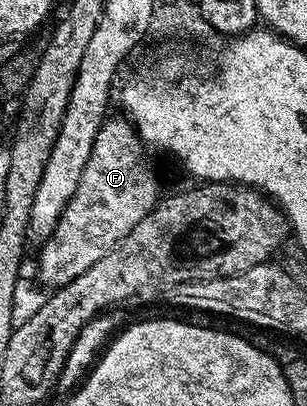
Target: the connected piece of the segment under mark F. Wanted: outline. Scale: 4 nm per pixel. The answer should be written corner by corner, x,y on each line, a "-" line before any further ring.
105,118
100,124
94,137
92,152
86,161
86,169
82,169
82,181
78,181
78,189
74,189
74,195
70,197
58,225
54,225
52,235
39,244
40,264
36,271
42,282
49,283
49,288
55,289
74,281
74,277
86,273
86,269
90,269
94,261
102,261
102,257
106,257
110,249
117,247
126,233
130,233
130,229
134,229
134,225
138,225
138,221
142,221
142,217
146,217
146,213
150,213
161,198
160,183
144,160
144,140
127,118
112,118

